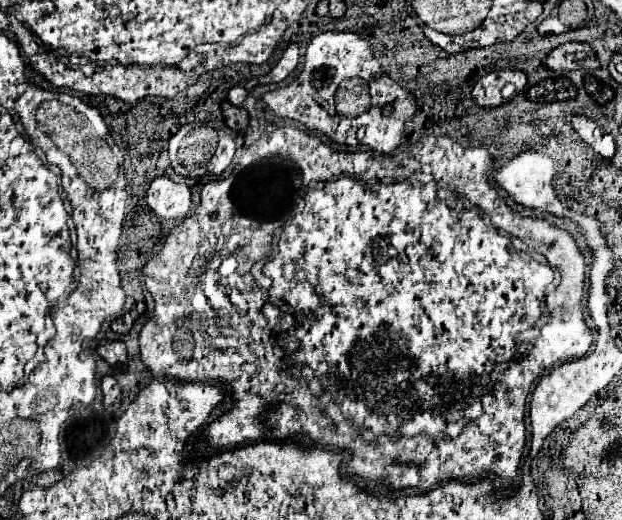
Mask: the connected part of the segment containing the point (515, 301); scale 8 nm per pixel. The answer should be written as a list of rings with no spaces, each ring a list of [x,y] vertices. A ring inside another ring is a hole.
[[[425,134],[421,136],[417,142],[413,142],[413,144],[408,145],[403,151],[400,151],[397,155],[393,156],[393,158],[388,158],[388,156],[373,156],[368,152],[362,151],[350,153],[335,152],[335,150],[331,150],[331,148],[329,148],[329,162],[325,164],[323,180],[333,180],[333,182],[327,182],[321,190],[309,190],[309,192],[305,194],[305,208],[303,208],[299,214],[295,214],[295,216],[293,216],[293,220],[291,220],[291,224],[289,224],[289,226],[285,226],[285,230],[283,230],[283,234],[281,234],[281,238],[279,238],[279,242],[277,242],[275,250],[271,252],[271,260],[269,260],[269,262],[265,262],[265,266],[261,268],[261,272],[273,280],[273,284],[271,284],[271,288],[269,288],[269,302],[271,302],[273,306],[277,306],[277,308],[279,308],[279,312],[281,312],[281,314],[279,314],[279,326],[291,326],[291,328],[287,330],[287,334],[291,334],[291,338],[293,338],[293,342],[295,342],[295,350],[293,350],[293,352],[289,352],[285,358],[285,374],[291,374],[293,378],[301,378],[301,380],[305,380],[305,384],[307,384],[307,388],[309,388],[309,400],[293,400],[291,410],[287,412],[285,420],[281,422],[281,432],[265,432],[265,434],[263,434],[263,438],[275,438],[275,440],[291,440],[291,438],[293,438],[295,442],[301,442],[301,444],[311,444],[311,446],[325,448],[325,450],[349,452],[349,454],[351,454],[351,460],[347,460],[347,464],[345,464],[345,472],[347,472],[347,476],[359,476],[359,478],[363,478],[363,480],[371,480],[371,482],[379,482],[379,484],[387,484],[387,490],[389,490],[391,494],[395,494],[395,492],[399,492],[399,490],[405,490],[405,488],[415,488],[415,490],[433,490],[437,484],[445,484],[445,482],[451,482],[451,480],[459,480],[459,478],[477,478],[477,480],[481,480],[481,478],[485,478],[485,476],[489,476],[489,478],[499,486],[499,492],[507,492],[507,490],[511,490],[511,482],[513,482],[513,480],[515,480],[515,476],[517,476],[517,468],[519,468],[519,462],[521,462],[521,452],[523,452],[523,446],[525,446],[525,426],[523,426],[525,402],[527,402],[527,394],[529,394],[529,390],[531,390],[532,380],[536,379],[535,376],[529,376],[529,364],[527,364],[527,366],[523,366],[523,364],[525,364],[523,360],[525,360],[527,356],[518,362],[513,362],[513,352],[517,352],[517,336],[521,336],[521,332],[527,332],[527,330],[535,328],[535,326],[537,326],[537,322],[539,322],[539,320],[541,320],[541,316],[543,316],[543,302],[545,302],[547,292],[553,288],[553,280],[555,280],[555,272],[553,272],[553,268],[549,268],[549,264],[551,264],[551,266],[555,266],[555,268],[561,272],[561,282],[559,282],[559,286],[557,286],[557,288],[581,288],[581,284],[585,284],[585,270],[587,270],[587,262],[585,262],[583,252],[581,252],[581,250],[579,250],[579,246],[577,246],[577,240],[575,240],[567,230],[563,230],[563,228],[555,226],[553,222],[549,222],[549,220],[545,220],[545,218],[541,218],[541,220],[533,220],[531,232],[527,232],[527,234],[525,234],[525,232],[521,230],[521,232],[519,232],[519,236],[523,236],[523,238],[525,238],[525,242],[529,244],[529,248],[531,248],[531,250],[537,250],[537,252],[545,254],[549,262],[537,262],[537,260],[533,260],[533,258],[531,258],[531,254],[529,254],[527,250],[519,250],[519,248],[515,248],[509,236],[501,236],[493,226],[487,226],[487,224],[485,224],[485,220],[483,220],[483,216],[479,214],[479,210],[477,210],[477,208],[473,208],[473,206],[479,206],[479,208],[483,208],[485,212],[489,212],[489,216],[491,216],[491,220],[493,220],[493,224],[495,224],[495,226],[499,226],[499,228],[507,228],[507,226],[509,226],[509,230],[511,230],[513,234],[517,234],[517,224],[513,224],[513,222],[511,222],[511,220],[513,220],[513,210],[511,210],[511,208],[509,208],[509,206],[499,198],[499,194],[491,188],[491,184],[489,184],[489,180],[487,180],[487,174],[489,174],[489,172],[493,172],[493,170],[495,170],[495,160],[493,160],[493,156],[487,152],[487,148],[483,148],[483,146],[477,146],[477,148],[464,148],[461,144],[453,141],[445,135]],[[427,171],[433,174],[437,180],[445,180],[445,182],[447,182],[447,184],[451,184],[453,188],[461,188],[461,194],[467,194],[473,206],[465,206],[465,200],[463,200],[463,196],[461,196],[461,194],[457,194],[455,190],[451,190],[447,184],[439,184],[439,182],[427,182],[427,184],[423,184],[423,182],[411,182],[411,180],[403,180],[403,182],[383,182],[383,180],[377,180],[377,182],[373,182],[373,184],[371,184],[371,182],[357,182],[357,180],[368,181],[381,174],[382,176],[386,175],[387,178],[401,180],[408,178],[414,172]],[[347,172],[352,172],[352,178],[347,178]],[[297,316],[303,316],[303,324],[300,324],[298,328]],[[321,392],[329,396],[329,412],[321,412]]]

